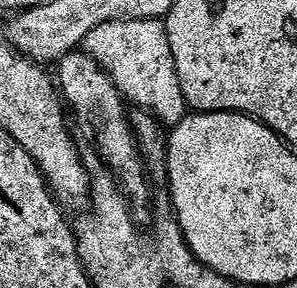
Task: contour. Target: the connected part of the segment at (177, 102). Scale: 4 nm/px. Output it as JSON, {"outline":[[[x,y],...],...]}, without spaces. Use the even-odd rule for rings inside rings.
{"outline":[[[116,20],[106,24],[103,31],[93,32],[83,48],[134,109],[148,112],[165,126],[176,126],[185,119],[185,95],[161,20]]]}

